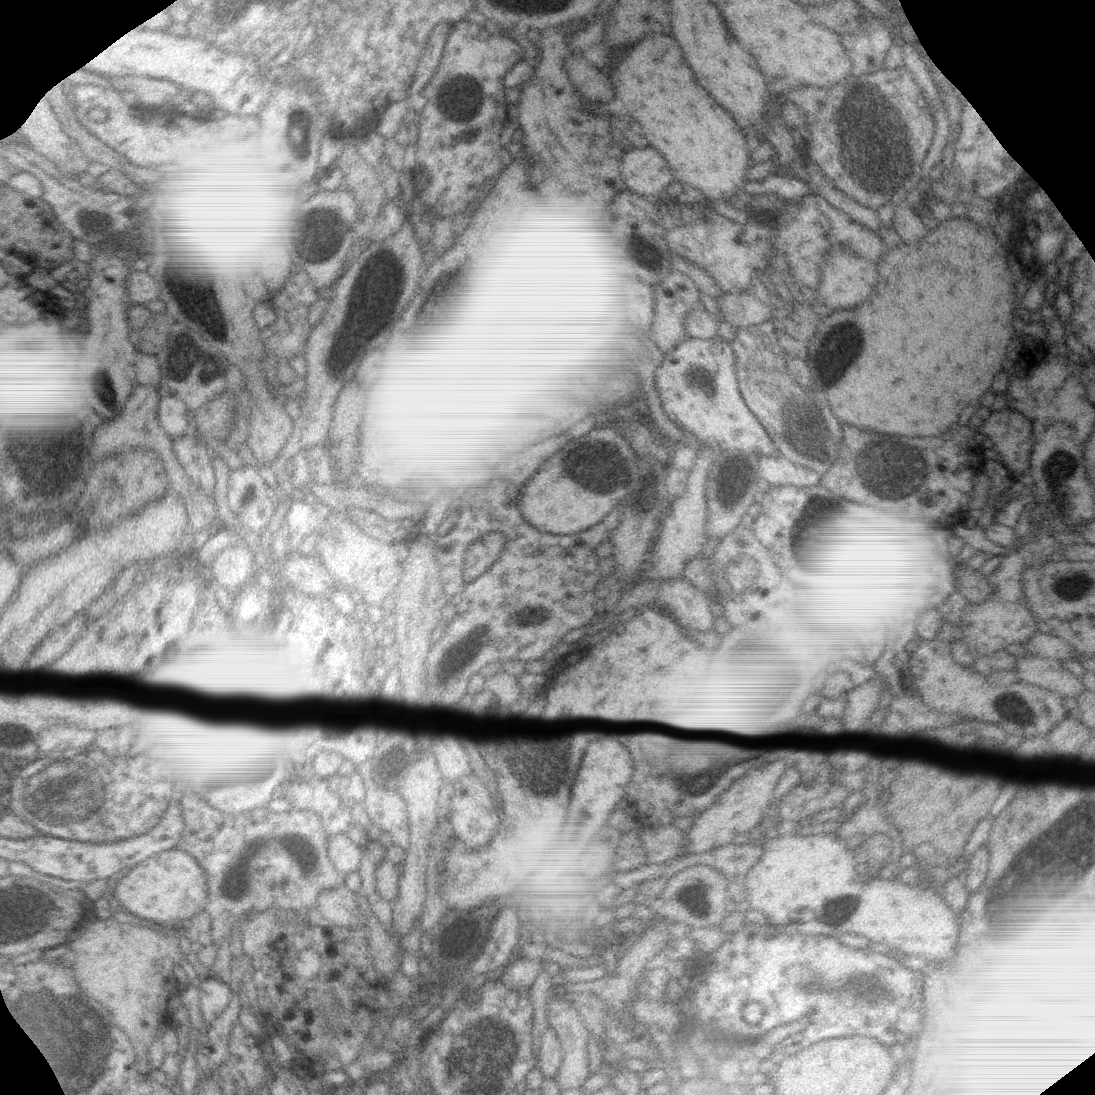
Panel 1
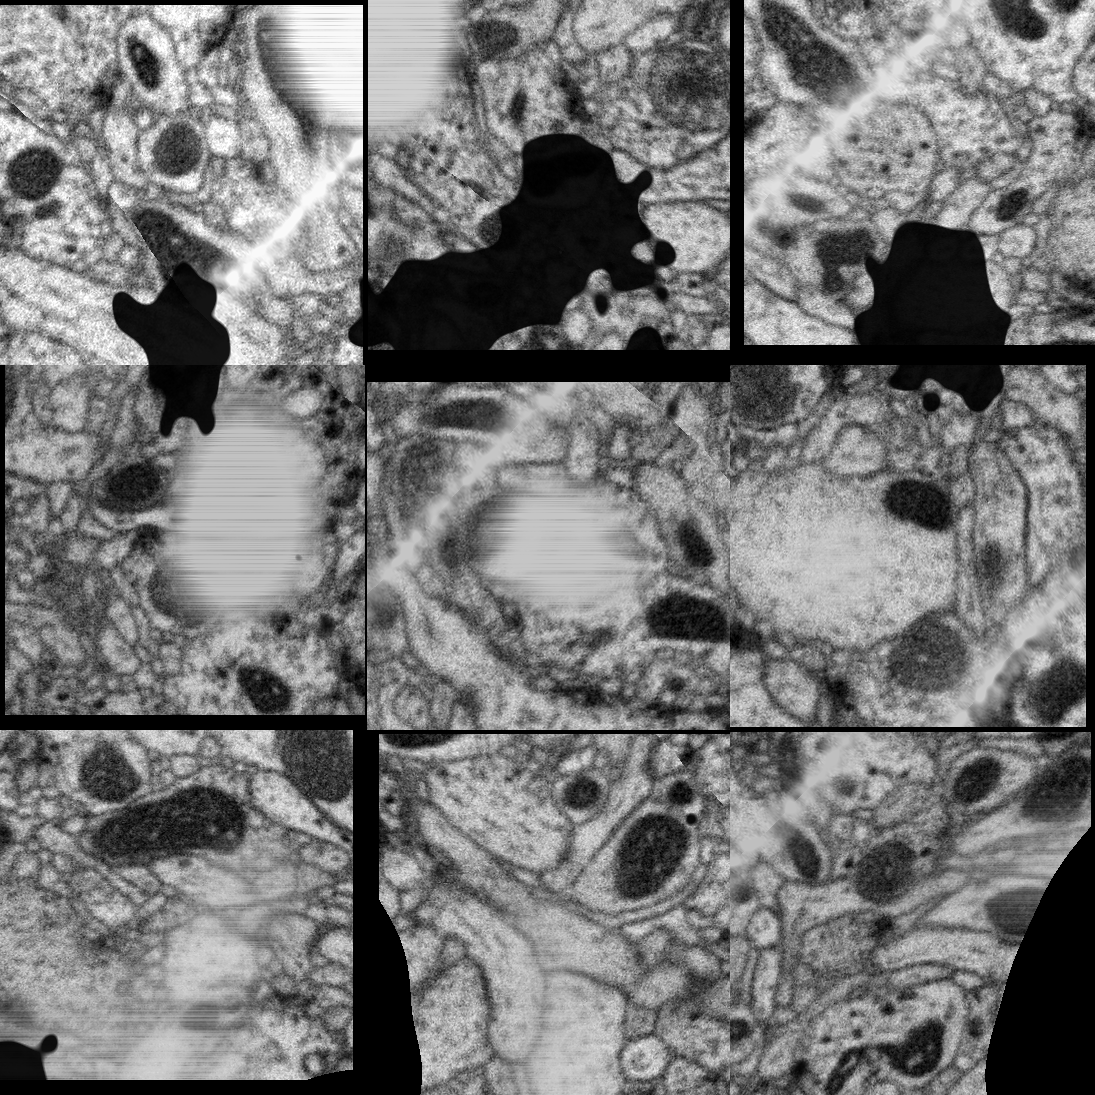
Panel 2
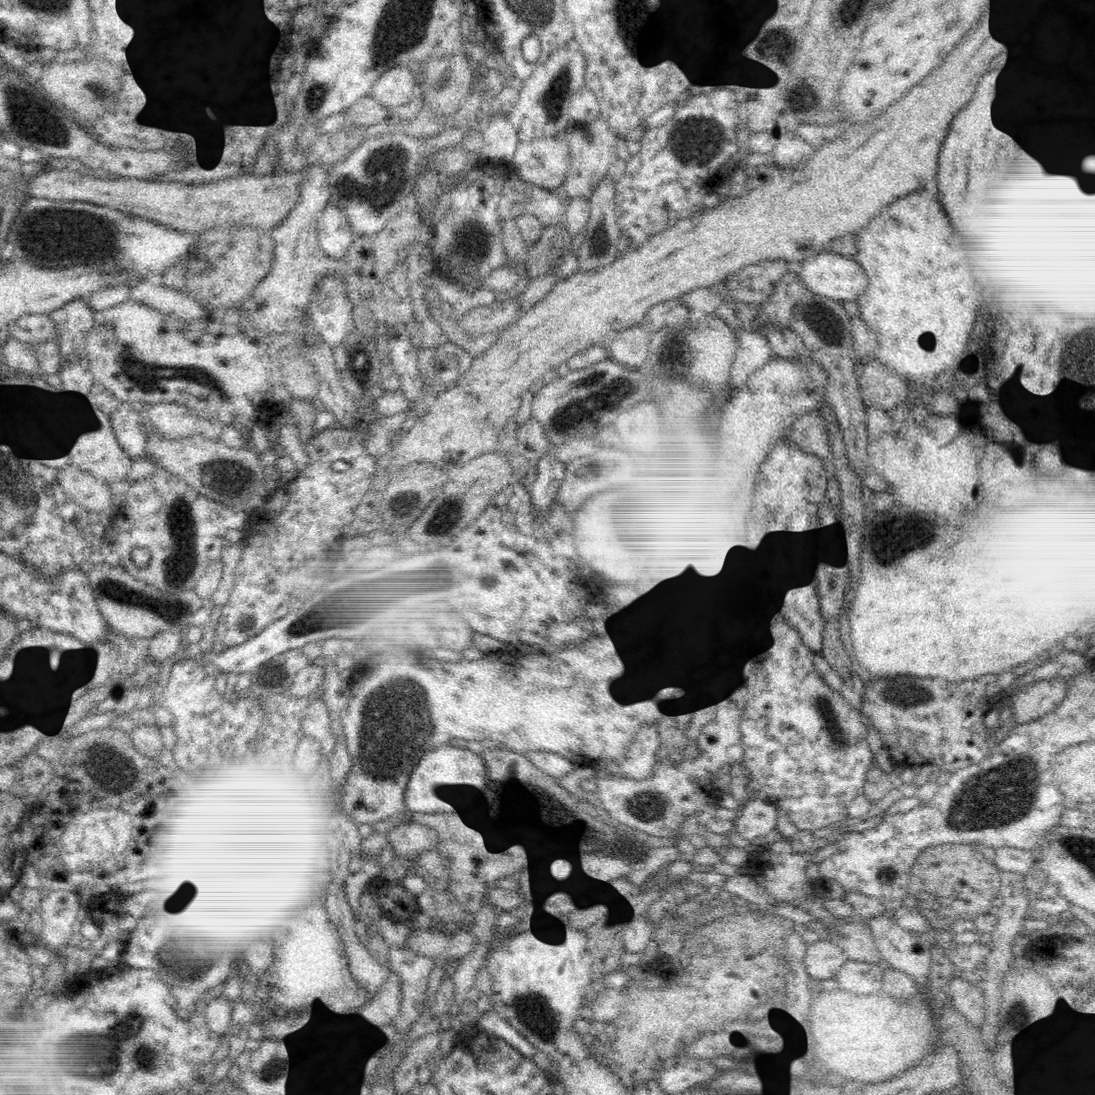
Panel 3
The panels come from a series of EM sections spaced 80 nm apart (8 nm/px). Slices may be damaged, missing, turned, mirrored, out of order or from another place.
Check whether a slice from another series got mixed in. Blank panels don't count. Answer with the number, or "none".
none

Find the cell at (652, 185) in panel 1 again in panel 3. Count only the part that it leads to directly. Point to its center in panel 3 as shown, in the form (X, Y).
(832, 274)

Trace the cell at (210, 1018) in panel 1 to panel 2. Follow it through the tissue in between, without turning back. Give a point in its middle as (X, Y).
(724, 341)

